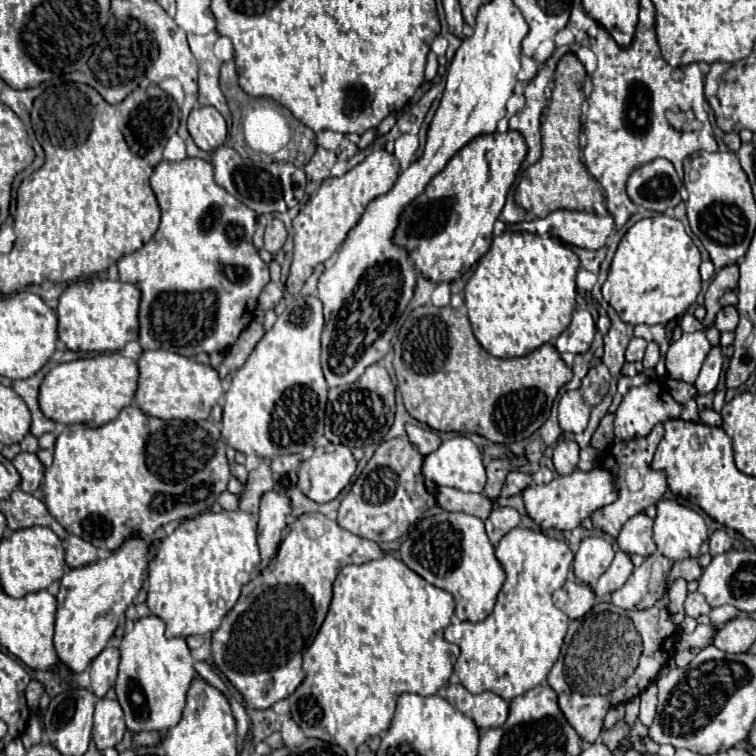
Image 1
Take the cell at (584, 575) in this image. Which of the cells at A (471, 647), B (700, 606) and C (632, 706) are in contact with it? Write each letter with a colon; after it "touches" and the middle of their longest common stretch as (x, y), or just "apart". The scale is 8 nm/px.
A: touches (571, 564)
B: apart
C: apart

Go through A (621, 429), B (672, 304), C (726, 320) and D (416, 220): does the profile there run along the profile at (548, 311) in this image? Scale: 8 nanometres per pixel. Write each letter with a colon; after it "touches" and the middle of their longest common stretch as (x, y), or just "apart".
A: apart
B: apart
C: apart
D: touches (485, 252)

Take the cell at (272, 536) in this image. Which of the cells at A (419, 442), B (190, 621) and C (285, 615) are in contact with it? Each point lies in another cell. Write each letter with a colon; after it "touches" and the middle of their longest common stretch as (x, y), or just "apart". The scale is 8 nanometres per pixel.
A: apart
B: touches (257, 542)
C: touches (271, 558)

